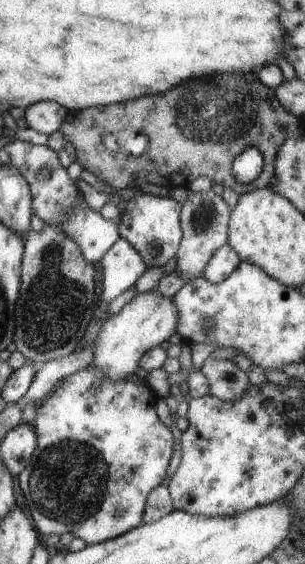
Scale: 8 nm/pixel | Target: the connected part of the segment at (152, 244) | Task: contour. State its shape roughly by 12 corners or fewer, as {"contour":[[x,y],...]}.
{"contour":[[137,193],[118,231],[146,267],[163,267],[182,239],[180,203]]}

